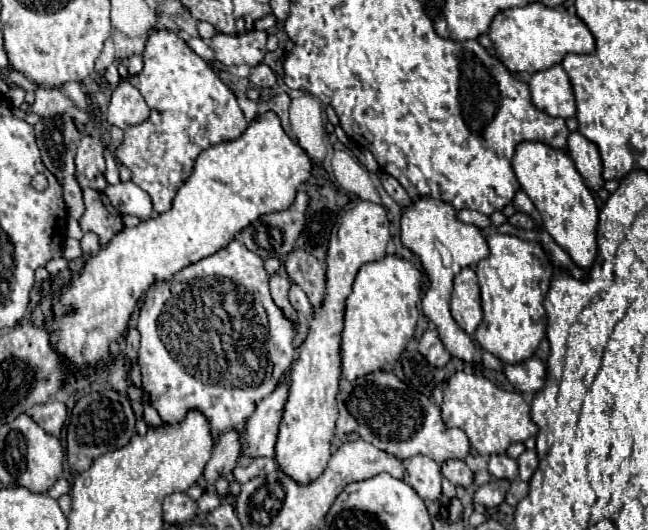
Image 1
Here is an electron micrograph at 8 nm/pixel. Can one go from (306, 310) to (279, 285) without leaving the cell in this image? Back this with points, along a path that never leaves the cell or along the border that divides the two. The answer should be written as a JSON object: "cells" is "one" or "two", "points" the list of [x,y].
{"cells":"two","points":[[291,283],[291,288],[289,291],[289,301],[290,304],[294,307],[294,310],[297,313],[299,313],[301,318]]}

